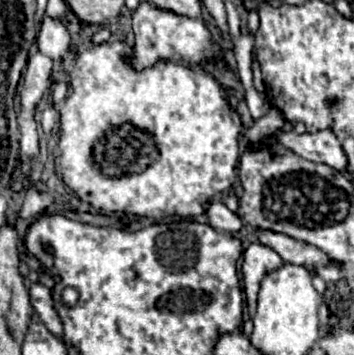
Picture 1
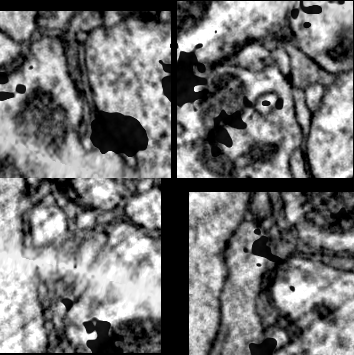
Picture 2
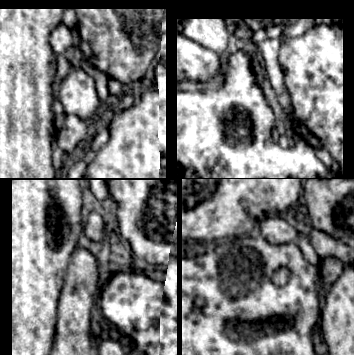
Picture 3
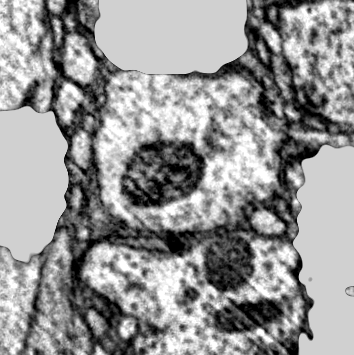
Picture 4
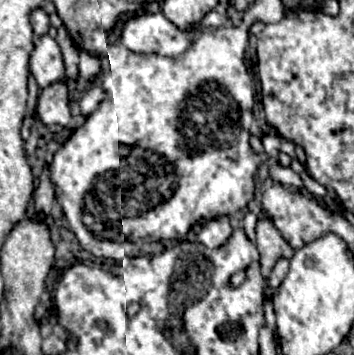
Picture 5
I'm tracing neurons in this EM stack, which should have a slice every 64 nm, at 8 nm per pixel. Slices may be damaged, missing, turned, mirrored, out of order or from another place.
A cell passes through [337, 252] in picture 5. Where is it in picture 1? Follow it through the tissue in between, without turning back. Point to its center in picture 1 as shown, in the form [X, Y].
[286, 324]

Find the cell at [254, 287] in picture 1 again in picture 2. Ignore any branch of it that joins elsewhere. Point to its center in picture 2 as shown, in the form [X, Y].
[315, 93]

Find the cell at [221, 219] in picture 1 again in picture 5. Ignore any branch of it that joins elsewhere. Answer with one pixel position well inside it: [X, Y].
[213, 234]

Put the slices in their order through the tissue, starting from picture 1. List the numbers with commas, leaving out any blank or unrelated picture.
1, 4, 3, 2, 5

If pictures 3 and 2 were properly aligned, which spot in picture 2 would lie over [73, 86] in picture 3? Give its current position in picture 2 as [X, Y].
[48, 221]

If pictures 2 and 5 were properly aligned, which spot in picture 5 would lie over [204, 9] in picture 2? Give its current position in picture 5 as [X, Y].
[172, 186]

